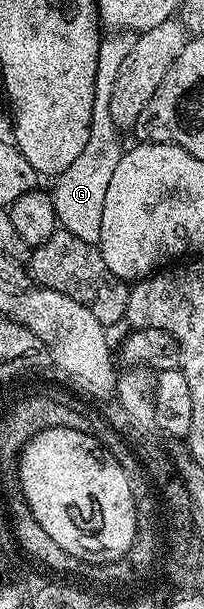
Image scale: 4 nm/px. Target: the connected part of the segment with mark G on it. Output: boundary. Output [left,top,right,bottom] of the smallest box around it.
[52,35,131,245]

